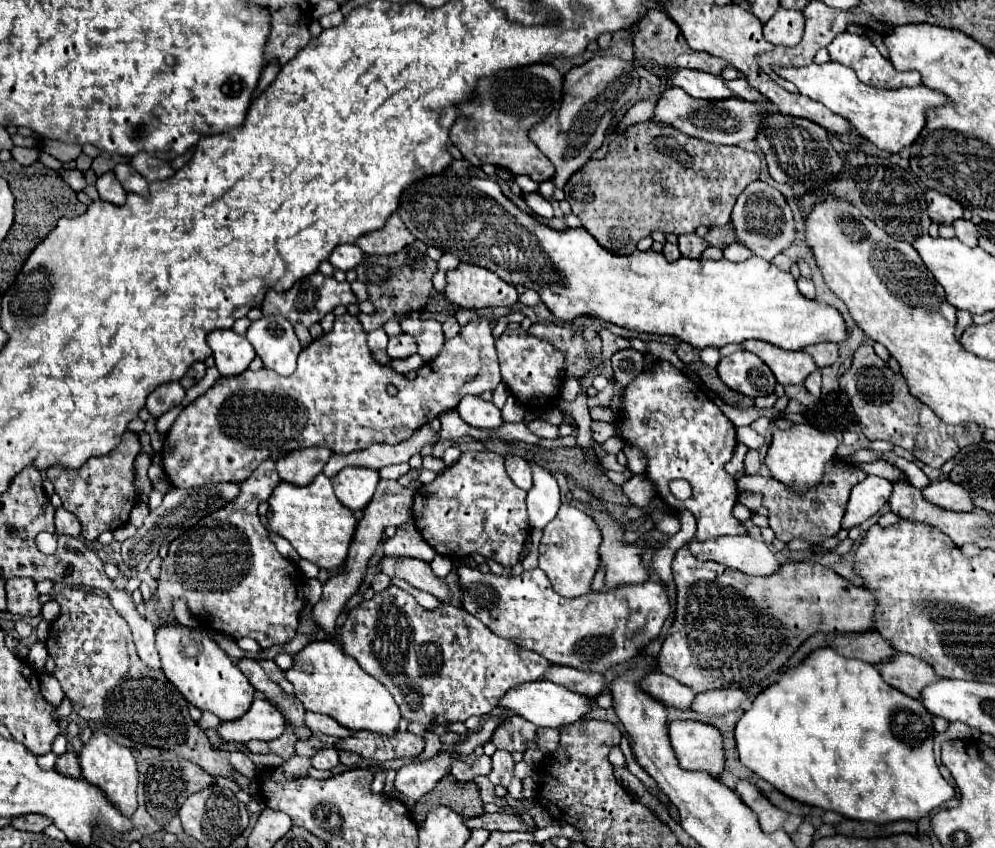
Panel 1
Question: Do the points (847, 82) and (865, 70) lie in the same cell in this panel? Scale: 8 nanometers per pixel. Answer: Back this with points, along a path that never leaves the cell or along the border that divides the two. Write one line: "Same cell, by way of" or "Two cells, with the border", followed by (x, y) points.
Two cells, with the border (830, 61), (851, 68), (864, 84), (869, 84), (874, 86), (874, 88), (898, 89), (919, 86), (921, 83)

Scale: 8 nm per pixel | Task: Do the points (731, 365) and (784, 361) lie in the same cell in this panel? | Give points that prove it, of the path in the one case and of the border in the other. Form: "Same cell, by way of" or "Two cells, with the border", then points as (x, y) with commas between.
Two cells, with the border (742, 349), (753, 352), (758, 358), (761, 358), (774, 373), (777, 383)

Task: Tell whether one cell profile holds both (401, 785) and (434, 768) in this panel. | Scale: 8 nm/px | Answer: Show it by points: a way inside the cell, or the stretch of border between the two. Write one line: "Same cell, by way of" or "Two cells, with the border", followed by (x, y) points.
Same cell, by way of (399, 781)

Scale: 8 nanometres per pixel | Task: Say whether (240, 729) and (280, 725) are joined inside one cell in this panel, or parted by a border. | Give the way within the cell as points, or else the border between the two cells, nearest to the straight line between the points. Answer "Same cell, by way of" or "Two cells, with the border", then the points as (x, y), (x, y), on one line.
Same cell, by way of (261, 721)

